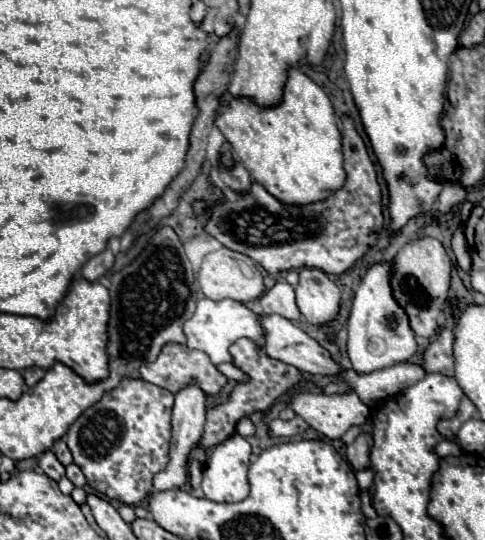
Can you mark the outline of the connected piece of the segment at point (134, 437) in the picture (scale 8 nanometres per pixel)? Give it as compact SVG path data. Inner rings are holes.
M124 378L68 428L66 444L88 484L122 504L140 504L152 492L154 474L170 462L170 410L174 396L142 378Z

